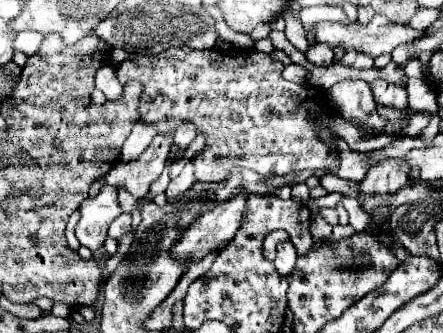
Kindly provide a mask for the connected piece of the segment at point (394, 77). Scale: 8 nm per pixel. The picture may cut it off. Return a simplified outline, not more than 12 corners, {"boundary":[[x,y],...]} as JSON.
{"boundary":[[390,62],[386,68],[378,70],[378,78],[386,82],[402,84],[402,68],[394,68]]}

